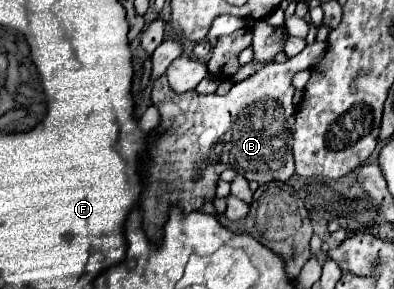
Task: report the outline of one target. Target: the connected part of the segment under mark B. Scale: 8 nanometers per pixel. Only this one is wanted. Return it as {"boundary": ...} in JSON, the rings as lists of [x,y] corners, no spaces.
{"boundary":[[[315,41],[287,62],[271,62],[257,74],[235,82],[225,96],[201,96],[195,90],[177,94],[169,88],[165,76],[153,82],[151,100],[161,114],[161,122],[149,132],[141,158],[143,228],[153,242],[161,240],[169,204],[177,204],[183,212],[199,210],[207,198],[213,198],[215,182],[225,168],[233,168],[237,174],[259,184],[289,180],[295,172],[291,154],[295,124],[291,100],[295,86],[291,80],[297,72],[311,70],[326,50],[326,42]]]}

